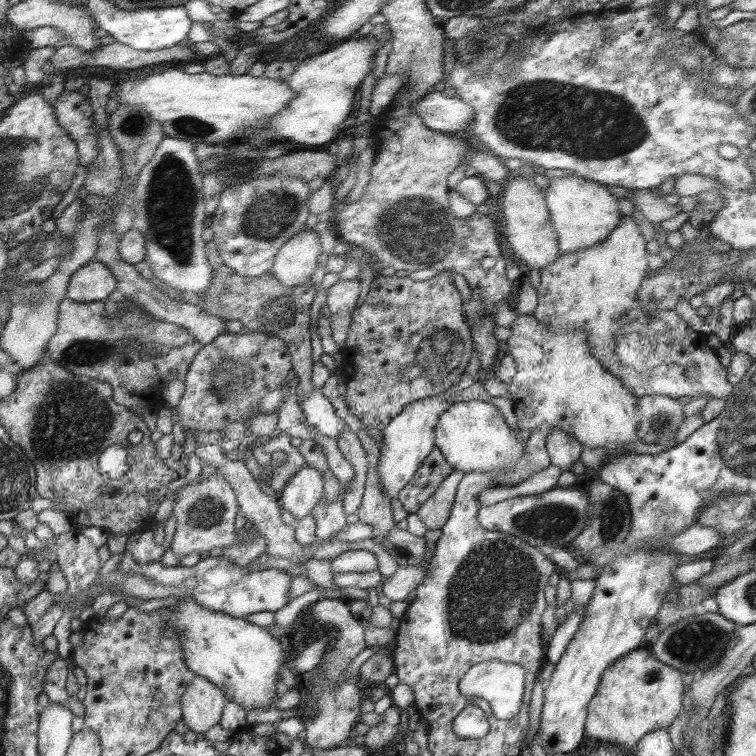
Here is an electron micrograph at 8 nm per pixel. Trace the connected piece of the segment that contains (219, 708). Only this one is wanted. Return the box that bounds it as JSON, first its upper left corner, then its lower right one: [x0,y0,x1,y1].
[182,675,227,736]

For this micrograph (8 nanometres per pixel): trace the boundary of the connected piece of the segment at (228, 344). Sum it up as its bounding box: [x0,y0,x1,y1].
[177,330,294,432]

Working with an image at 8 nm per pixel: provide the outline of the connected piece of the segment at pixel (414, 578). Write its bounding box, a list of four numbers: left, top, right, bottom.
[382,566,428,602]

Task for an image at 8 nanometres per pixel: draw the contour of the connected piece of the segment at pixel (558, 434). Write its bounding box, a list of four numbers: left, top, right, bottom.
[547,428,582,471]

